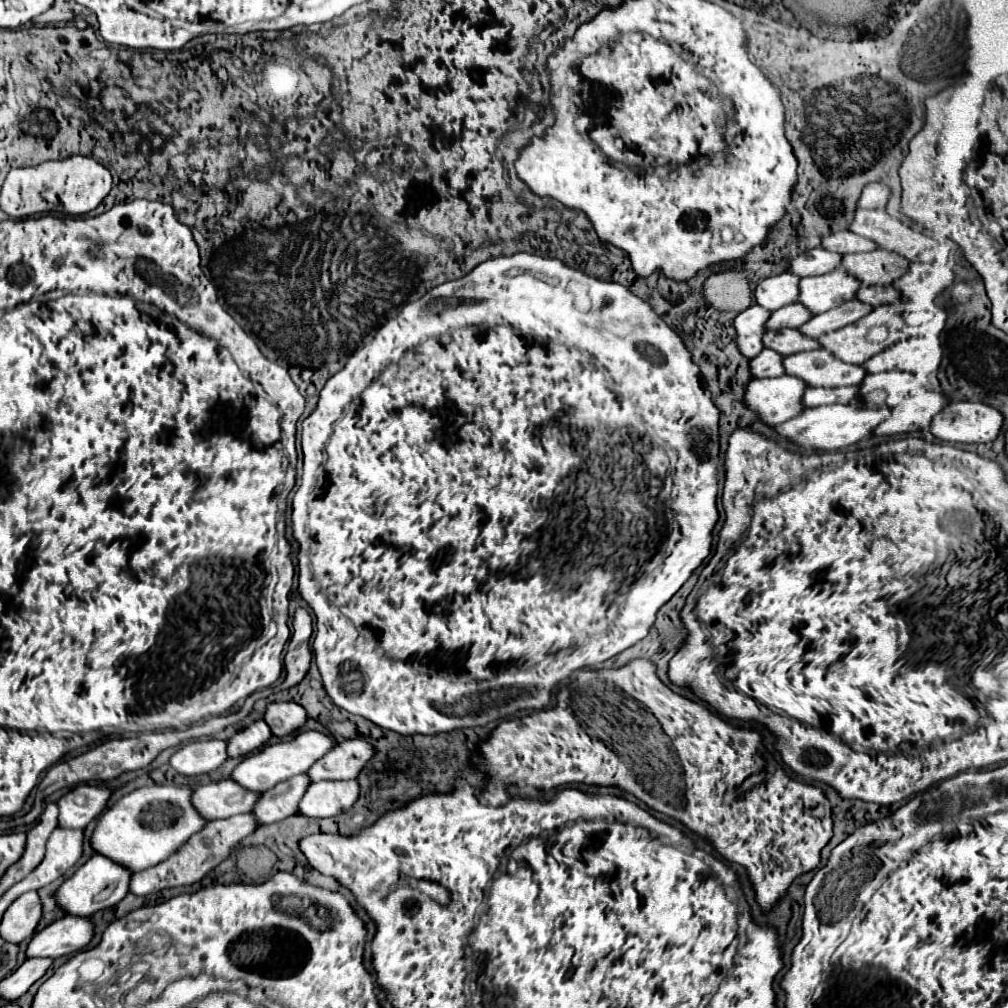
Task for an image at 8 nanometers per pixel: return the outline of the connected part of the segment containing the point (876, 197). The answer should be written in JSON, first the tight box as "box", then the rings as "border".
{"box":[858,185,890,209],"border":[[[868,185],[864,187],[860,199],[858,199],[858,209],[876,209],[876,207],[884,207],[886,199],[890,195],[890,189],[886,185]]]}

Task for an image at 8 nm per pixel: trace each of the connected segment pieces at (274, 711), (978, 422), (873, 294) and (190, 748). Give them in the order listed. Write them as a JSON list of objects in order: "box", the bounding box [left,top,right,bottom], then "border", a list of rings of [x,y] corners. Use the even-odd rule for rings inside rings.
[{"box":[264,703,308,737],"border":[[[270,703],[264,715],[264,721],[268,723],[272,735],[286,737],[294,731],[298,731],[306,723],[308,715],[306,709],[298,703]]]},{"box":[928,401,1002,443],"border":[[[953,401],[932,419],[928,433],[944,443],[988,443],[1002,427],[1002,413],[984,403]]]},{"box":[856,285,900,307],"border":[[[874,285],[874,287],[862,287],[856,293],[856,299],[864,299],[864,303],[872,303],[874,307],[884,303],[896,303],[900,301],[900,293],[892,285]]]},{"box":[172,739,226,775],"border":[[[220,739],[194,741],[172,755],[172,767],[182,775],[202,775],[226,761],[226,743]]]}]

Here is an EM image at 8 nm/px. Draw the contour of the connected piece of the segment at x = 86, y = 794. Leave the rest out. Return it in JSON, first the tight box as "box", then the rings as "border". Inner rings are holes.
{"box":[56,785,110,829],"border":[[[78,785],[70,793],[62,795],[56,805],[60,807],[58,827],[62,829],[84,829],[92,819],[96,819],[106,801],[110,799],[110,791],[94,785]]]}

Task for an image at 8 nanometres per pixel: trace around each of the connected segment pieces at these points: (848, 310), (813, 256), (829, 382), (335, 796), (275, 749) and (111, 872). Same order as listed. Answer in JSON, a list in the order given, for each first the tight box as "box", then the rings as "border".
[{"box":[800,299,872,337],"border":[[[850,299],[848,303],[842,303],[840,307],[834,307],[830,311],[824,311],[820,315],[814,315],[812,319],[808,319],[808,323],[800,325],[800,333],[808,335],[808,337],[820,337],[824,333],[836,331],[844,325],[850,325],[854,321],[858,321],[860,317],[864,317],[866,313],[870,313],[872,307],[864,305],[856,299]]]},{"box":[788,247,840,277],"border":[[[816,247],[812,251],[806,251],[802,255],[798,255],[788,271],[792,271],[794,275],[800,275],[800,277],[810,277],[810,275],[824,275],[824,273],[830,273],[838,267],[838,261],[840,261],[840,255],[838,253],[832,253],[832,251],[826,251],[822,247]]]},{"box":[784,349,866,387],"border":[[[824,349],[802,351],[784,357],[786,375],[802,379],[808,387],[848,387],[860,385],[866,371],[860,365],[850,365],[838,361],[832,353]]]},{"box":[298,779,360,817],"border":[[[356,779],[312,783],[300,799],[298,813],[308,817],[334,817],[348,811],[356,803],[358,793],[360,787]]]},{"box":[230,731,334,793],"border":[[[302,731],[298,737],[294,737],[290,741],[280,741],[280,743],[264,747],[258,753],[248,755],[240,765],[236,765],[230,779],[240,783],[240,787],[244,787],[248,791],[264,793],[264,791],[272,789],[276,783],[280,783],[284,779],[306,773],[312,767],[312,763],[316,763],[326,751],[330,751],[332,745],[334,745],[334,741],[330,737],[318,733],[318,731]]]},{"box":[54,855,130,917],"border":[[[92,855],[82,867],[74,871],[72,877],[68,877],[54,893],[56,905],[74,917],[90,917],[100,909],[116,905],[120,899],[128,895],[128,881],[130,881],[130,871],[112,863],[110,859],[102,855]]]}]

